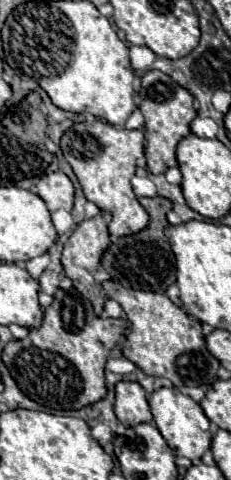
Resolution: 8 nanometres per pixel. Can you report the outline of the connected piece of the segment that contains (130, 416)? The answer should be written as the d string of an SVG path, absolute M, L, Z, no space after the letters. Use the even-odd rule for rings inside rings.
M119 381L115 387L115 393L117 393L115 415L123 425L135 427L135 425L153 421L153 413L149 409L145 389L139 383Z

